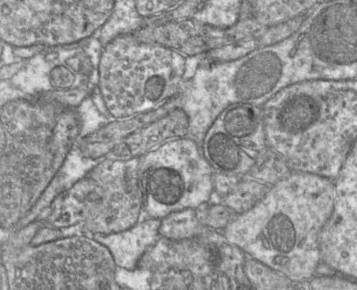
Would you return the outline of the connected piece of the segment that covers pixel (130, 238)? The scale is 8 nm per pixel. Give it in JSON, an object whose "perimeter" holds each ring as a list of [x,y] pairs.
{"perimeter":[[[151,218],[122,232],[113,234],[86,232],[86,236],[107,247],[116,266],[135,270],[141,256],[161,237],[160,225],[161,219]]]}

